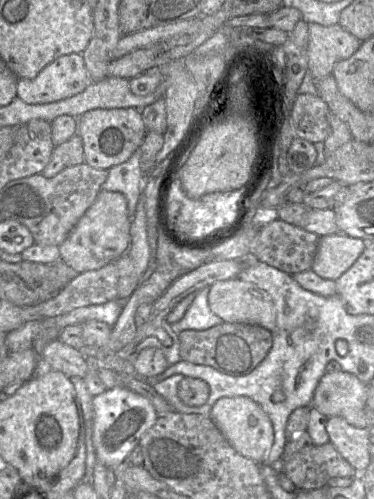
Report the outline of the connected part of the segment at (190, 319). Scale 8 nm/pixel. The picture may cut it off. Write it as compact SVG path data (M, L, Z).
M205 287L200 290L183 318L172 324L172 328L176 333L179 334L184 330L204 330L224 323L209 307L209 288Z

